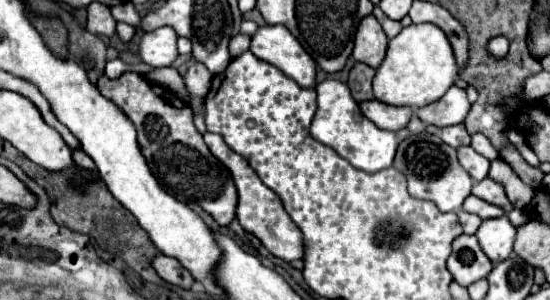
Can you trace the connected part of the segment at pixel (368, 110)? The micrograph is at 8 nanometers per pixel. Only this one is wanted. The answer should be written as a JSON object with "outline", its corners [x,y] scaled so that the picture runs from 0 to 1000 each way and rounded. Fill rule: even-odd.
{"outline":[[[685,333],[660,340],[656,367],[675,407],[682,407],[682,420],[696,433],[711,433],[711,440],[725,440],[729,427],[736,427],[751,387],[751,360],[736,360],[736,353],[722,360]]]}

